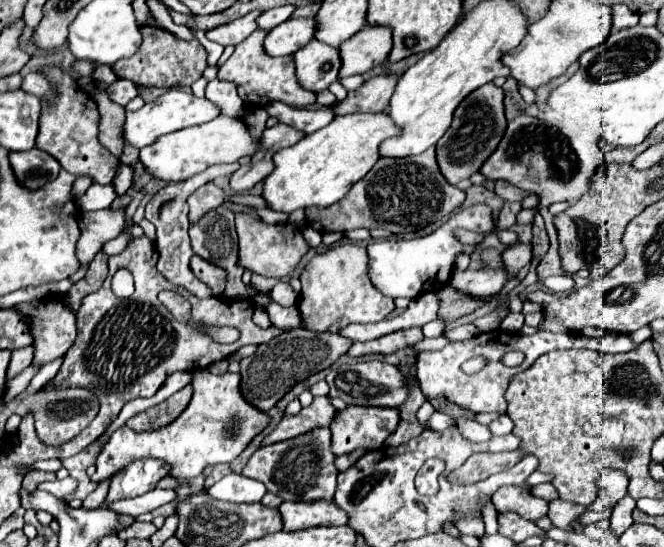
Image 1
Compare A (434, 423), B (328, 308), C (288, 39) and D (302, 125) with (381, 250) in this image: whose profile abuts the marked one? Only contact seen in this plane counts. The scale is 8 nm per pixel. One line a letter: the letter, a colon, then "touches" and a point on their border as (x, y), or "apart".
A: apart
B: touches (371, 279)
C: apart
D: apart

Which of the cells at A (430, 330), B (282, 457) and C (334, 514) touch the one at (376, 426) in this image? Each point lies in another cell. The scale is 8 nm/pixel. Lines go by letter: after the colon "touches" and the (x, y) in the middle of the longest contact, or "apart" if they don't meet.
A: apart
B: touches (330, 442)
C: apart

